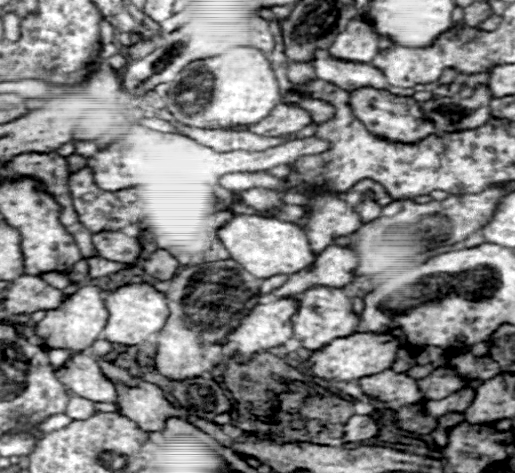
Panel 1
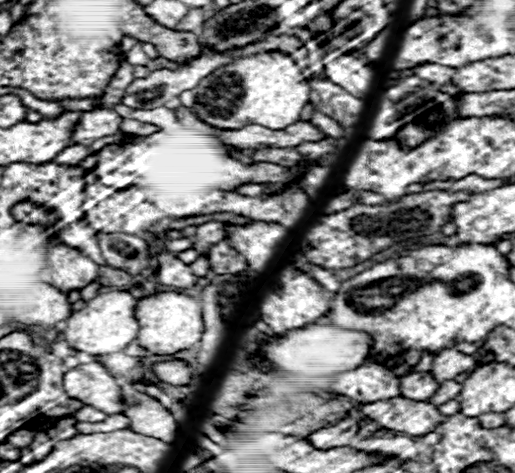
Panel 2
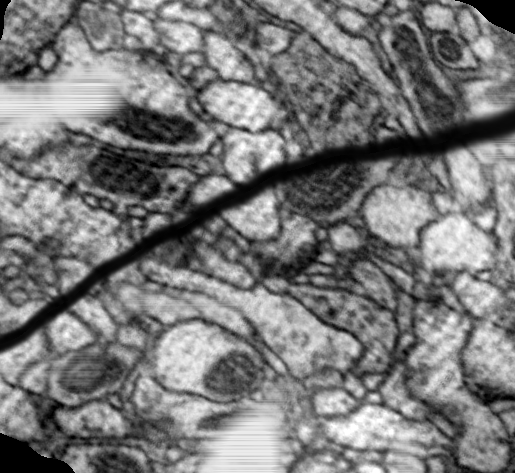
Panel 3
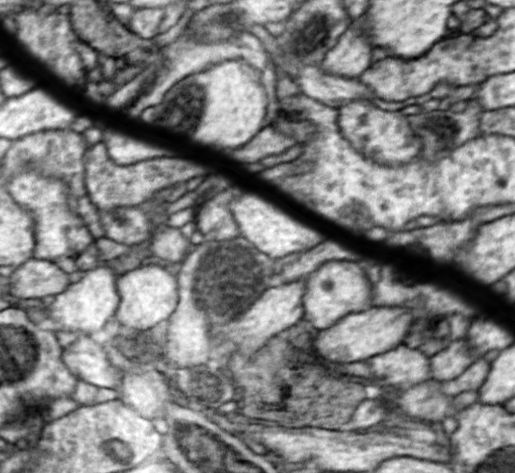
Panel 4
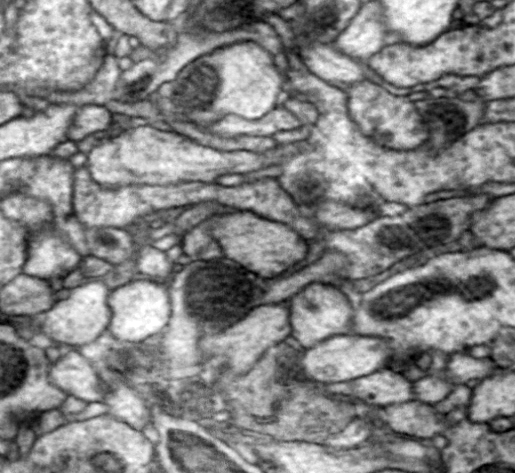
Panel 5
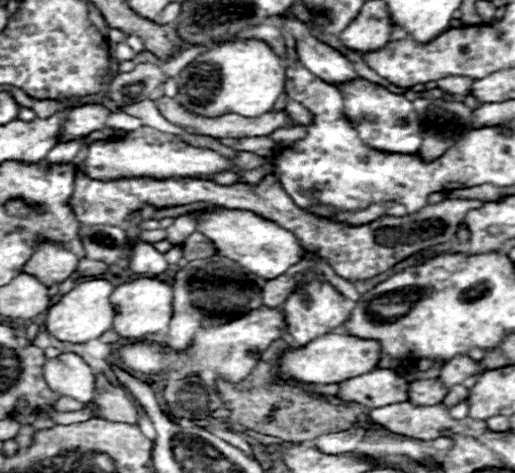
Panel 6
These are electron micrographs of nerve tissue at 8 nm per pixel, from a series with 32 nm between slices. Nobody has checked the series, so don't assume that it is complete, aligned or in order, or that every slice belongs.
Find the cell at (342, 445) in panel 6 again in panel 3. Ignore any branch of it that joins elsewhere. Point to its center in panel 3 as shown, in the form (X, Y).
(271, 37)

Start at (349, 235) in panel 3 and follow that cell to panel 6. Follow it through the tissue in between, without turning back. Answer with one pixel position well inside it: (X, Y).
(145, 259)

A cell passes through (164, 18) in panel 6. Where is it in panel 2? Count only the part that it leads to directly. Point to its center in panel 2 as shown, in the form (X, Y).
(196, 18)

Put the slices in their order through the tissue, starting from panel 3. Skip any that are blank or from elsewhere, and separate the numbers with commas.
3, 1, 4, 5, 2, 6

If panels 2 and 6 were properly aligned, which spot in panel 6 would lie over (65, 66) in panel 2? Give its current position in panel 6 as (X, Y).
(57, 62)

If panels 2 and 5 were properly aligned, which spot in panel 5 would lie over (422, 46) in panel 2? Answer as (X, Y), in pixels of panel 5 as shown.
(447, 58)

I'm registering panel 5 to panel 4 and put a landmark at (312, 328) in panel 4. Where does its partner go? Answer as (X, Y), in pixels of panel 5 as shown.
(300, 347)

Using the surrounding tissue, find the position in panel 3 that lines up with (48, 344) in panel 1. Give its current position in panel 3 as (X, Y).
(489, 243)

